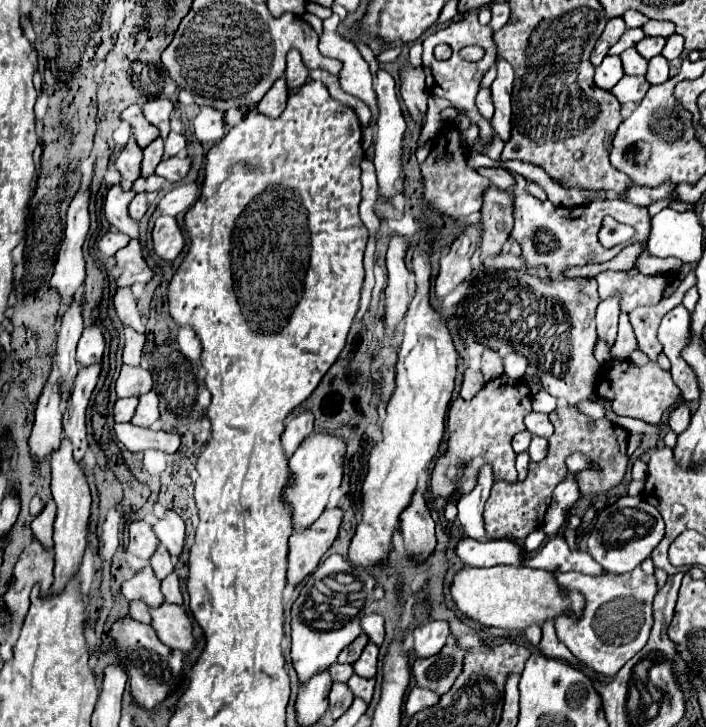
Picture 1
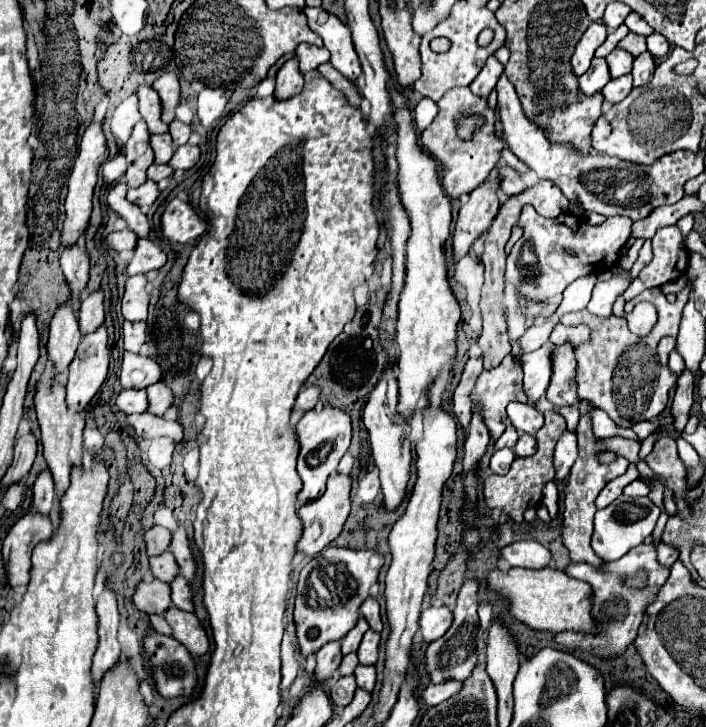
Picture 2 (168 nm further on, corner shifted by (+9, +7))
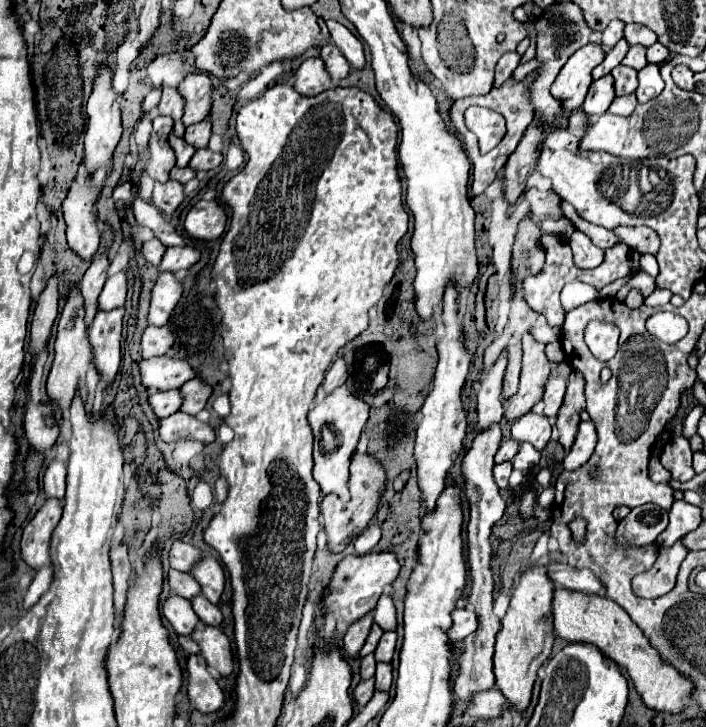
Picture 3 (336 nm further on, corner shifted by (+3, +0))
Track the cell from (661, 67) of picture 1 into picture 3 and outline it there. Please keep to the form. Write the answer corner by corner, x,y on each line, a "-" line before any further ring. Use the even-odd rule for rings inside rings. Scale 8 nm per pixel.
648,64
646,68
642,68
638,72
638,90
636,90
636,96
638,96
638,102
644,104
656,96
660,96
660,92
664,90
664,80
660,76
660,70
656,64

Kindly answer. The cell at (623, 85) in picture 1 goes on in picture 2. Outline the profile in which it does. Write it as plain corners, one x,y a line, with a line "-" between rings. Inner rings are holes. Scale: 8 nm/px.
622,75
622,77
616,77
616,79
610,79
604,89
602,89
602,95
606,101
610,103
620,103
632,89
632,75

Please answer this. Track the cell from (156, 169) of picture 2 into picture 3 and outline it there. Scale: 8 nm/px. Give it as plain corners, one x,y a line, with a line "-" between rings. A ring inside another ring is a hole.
188,166
188,168
172,168
172,172
170,172
170,178
172,180
178,180
178,182
182,182
182,184
186,184
188,180
192,180
196,176
196,172

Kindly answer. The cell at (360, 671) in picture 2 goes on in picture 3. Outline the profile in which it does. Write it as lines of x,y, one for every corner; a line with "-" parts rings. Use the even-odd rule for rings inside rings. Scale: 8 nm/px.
392,664
376,666
376,690
390,690
392,686

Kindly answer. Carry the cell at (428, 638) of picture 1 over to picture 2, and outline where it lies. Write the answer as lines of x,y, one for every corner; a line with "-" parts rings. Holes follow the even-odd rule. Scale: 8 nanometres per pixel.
428,607
420,613
420,633
426,643
440,639
452,625
452,611
448,607

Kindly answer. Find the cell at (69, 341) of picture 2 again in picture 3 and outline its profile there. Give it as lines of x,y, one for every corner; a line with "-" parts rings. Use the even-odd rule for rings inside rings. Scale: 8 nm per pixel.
108,250
102,252
100,256
96,256
90,264
90,268
86,270
84,278
82,278
82,296
84,296
84,306
86,306
86,322
90,324
94,314
96,314
96,306
98,306
98,296
102,292
102,286
106,282
106,274
108,274

